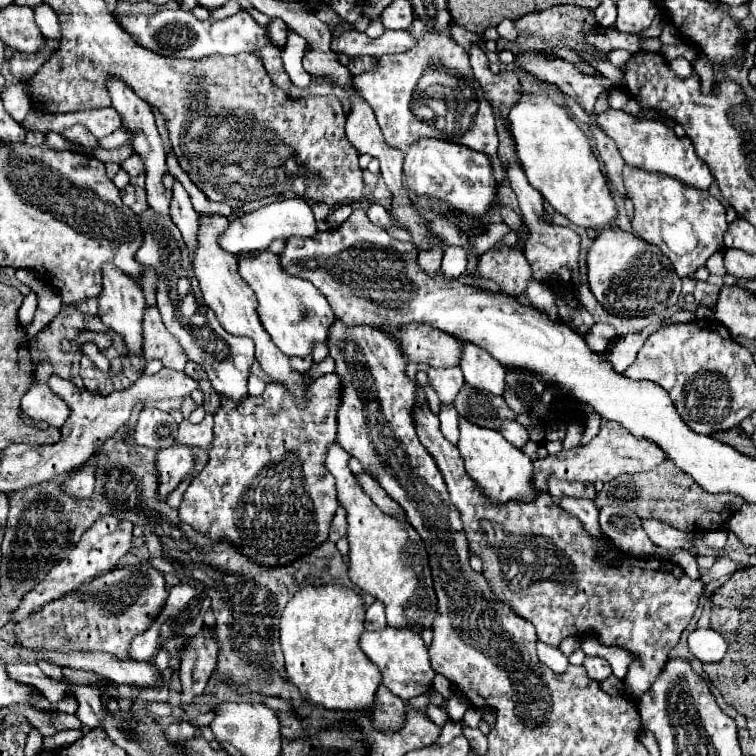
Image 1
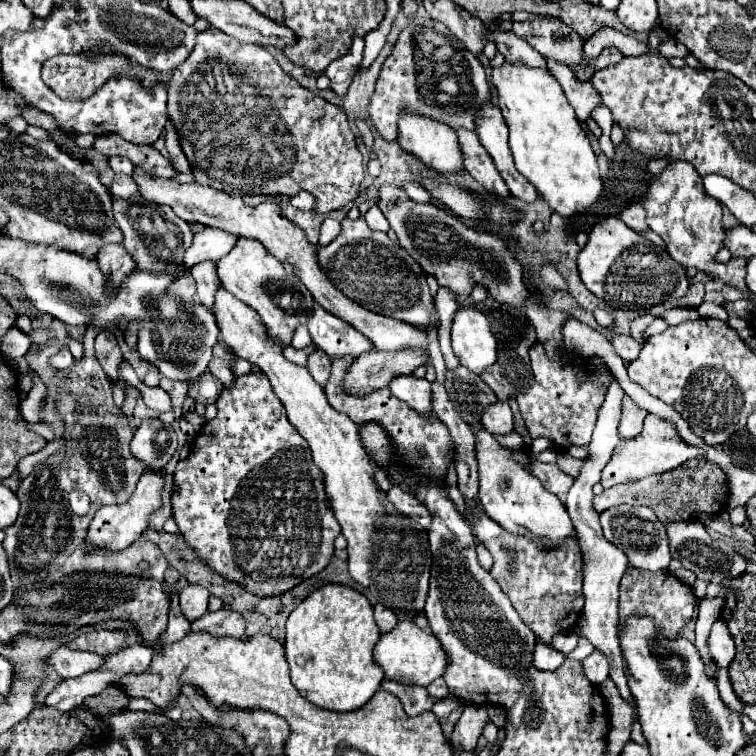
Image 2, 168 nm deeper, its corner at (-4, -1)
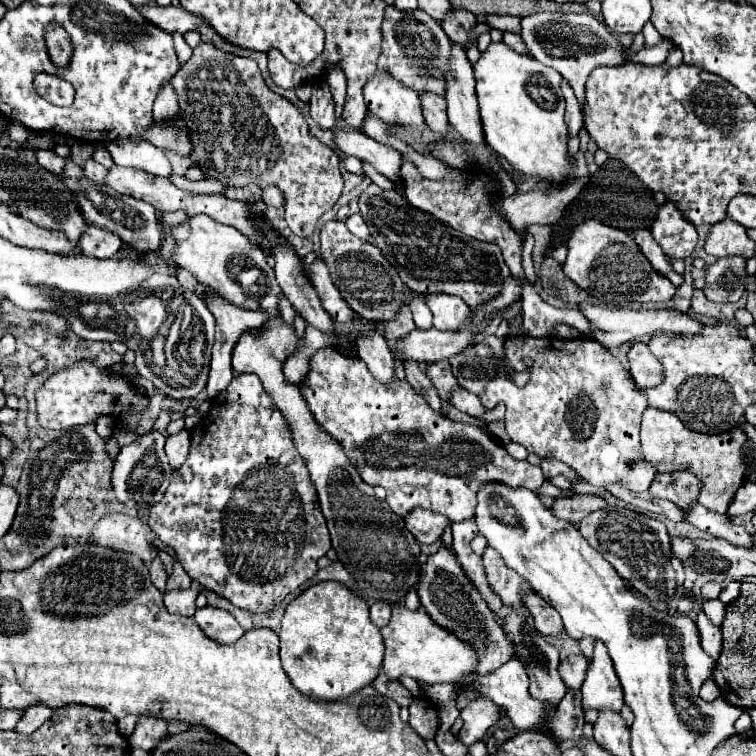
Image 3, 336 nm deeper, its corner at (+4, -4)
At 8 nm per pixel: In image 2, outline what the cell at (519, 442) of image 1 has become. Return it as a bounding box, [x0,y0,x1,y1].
[482,401,514,435]

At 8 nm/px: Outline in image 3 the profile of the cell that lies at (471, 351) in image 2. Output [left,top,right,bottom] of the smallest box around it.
[426,294,472,330]

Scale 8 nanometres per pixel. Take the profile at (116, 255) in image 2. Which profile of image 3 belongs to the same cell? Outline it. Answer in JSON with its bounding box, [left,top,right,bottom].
[80,224,122,258]

